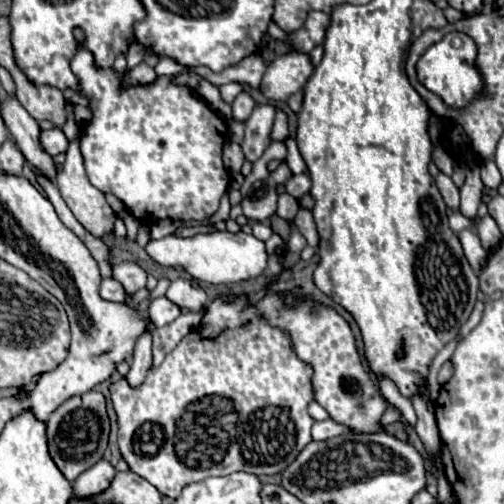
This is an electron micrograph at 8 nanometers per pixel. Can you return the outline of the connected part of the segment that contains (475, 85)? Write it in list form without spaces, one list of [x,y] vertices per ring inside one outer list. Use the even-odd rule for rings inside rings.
[[[451,32],[451,34],[443,36],[443,40],[433,44],[421,56],[421,60],[417,62],[419,80],[423,82],[425,88],[439,94],[447,102],[447,106],[463,108],[463,106],[467,106],[471,102],[471,98],[479,96],[481,90],[483,90],[483,80],[479,78],[479,72],[475,70],[475,54],[477,54],[477,48],[475,48],[473,40],[467,34]],[[455,38],[461,40],[461,46],[453,46]]]

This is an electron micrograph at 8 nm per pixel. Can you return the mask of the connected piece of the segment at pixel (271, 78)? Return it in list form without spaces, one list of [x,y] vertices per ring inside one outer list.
[[[283,54],[277,56],[265,70],[261,80],[261,94],[275,102],[287,102],[287,98],[299,92],[313,72],[313,64],[307,54]]]

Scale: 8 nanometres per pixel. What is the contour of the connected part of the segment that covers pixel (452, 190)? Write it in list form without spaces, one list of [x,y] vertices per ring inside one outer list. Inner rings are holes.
[[[437,174],[435,176],[435,182],[437,182],[437,188],[445,200],[445,204],[453,210],[459,208],[459,188],[453,184],[453,180],[447,176],[447,174]]]

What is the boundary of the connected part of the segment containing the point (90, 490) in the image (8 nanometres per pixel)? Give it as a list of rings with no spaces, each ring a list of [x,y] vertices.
[[[101,458],[97,464],[93,464],[89,470],[79,474],[79,478],[73,484],[75,494],[99,494],[99,490],[105,490],[111,484],[111,478],[115,476],[115,468],[109,460]]]

